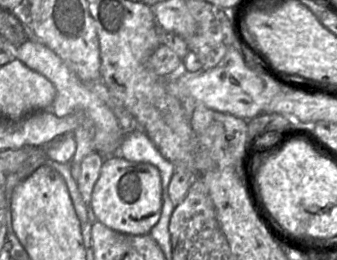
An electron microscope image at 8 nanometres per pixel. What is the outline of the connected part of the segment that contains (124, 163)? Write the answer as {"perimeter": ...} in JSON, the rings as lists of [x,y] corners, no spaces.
{"perimeter":[[[104,157],[100,175],[91,195],[90,206],[96,220],[106,227],[129,235],[149,234],[162,209],[162,184],[159,170],[149,163],[134,163],[123,157]]]}

